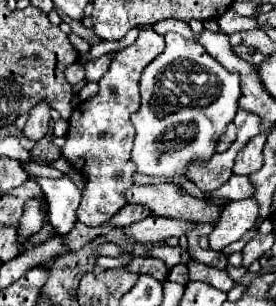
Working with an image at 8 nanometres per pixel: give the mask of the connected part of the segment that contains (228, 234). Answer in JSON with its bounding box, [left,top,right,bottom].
[209,198,257,250]

